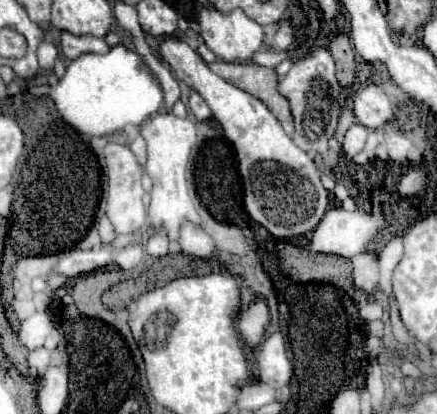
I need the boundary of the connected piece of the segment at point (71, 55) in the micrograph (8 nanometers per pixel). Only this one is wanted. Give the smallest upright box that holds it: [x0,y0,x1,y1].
[62,33,110,61]

